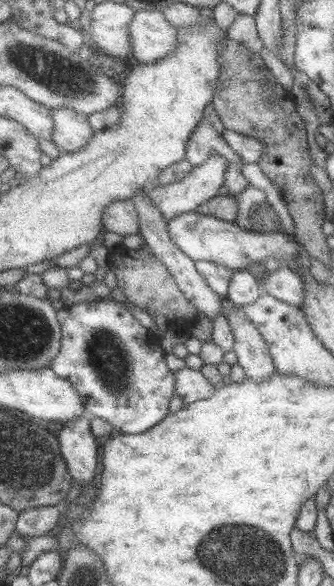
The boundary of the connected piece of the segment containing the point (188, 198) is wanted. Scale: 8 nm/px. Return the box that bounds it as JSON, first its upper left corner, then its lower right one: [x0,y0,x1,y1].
[148,153,229,221]

